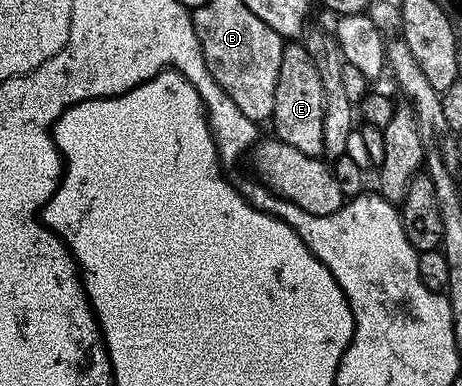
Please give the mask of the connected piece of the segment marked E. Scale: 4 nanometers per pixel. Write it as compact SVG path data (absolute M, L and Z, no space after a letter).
M294 42L287 45L284 58L281 60L280 82L276 92L276 110L272 127L275 128L277 139L290 145L300 152L310 157L323 157L326 147L324 146L324 110L326 109L326 95L324 94L324 84L321 81L320 72L316 68L311 55L308 54L301 43Z

